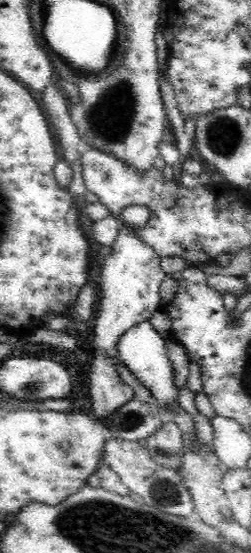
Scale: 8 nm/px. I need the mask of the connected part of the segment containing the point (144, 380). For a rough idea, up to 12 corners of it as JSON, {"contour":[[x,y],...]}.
{"contour":[[150,319],[117,341],[119,358],[162,405],[178,403],[166,340]]}

